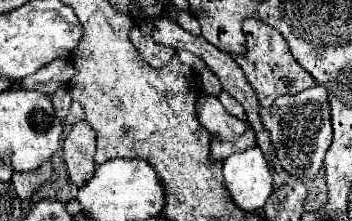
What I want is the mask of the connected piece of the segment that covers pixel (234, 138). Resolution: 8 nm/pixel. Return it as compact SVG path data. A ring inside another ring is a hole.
M214 96L198 98L198 120L210 132L210 162L224 162L230 154L256 146L252 126L228 114Z

